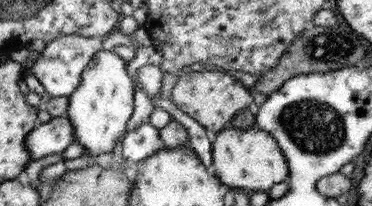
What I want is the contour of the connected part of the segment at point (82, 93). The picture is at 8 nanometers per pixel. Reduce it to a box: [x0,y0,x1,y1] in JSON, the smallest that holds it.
[65,50,133,156]

